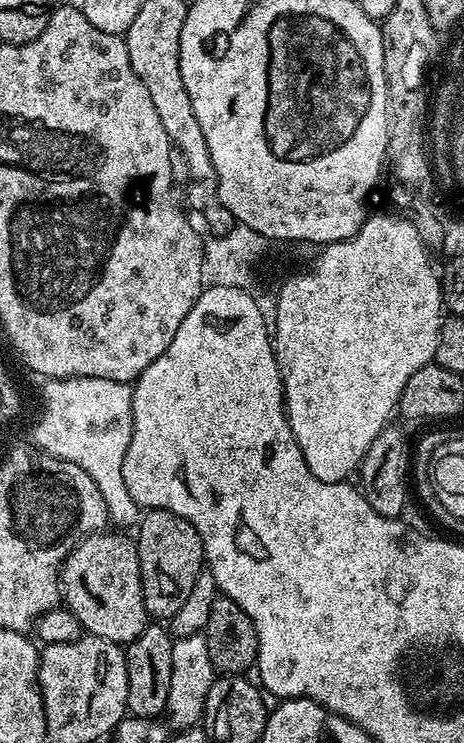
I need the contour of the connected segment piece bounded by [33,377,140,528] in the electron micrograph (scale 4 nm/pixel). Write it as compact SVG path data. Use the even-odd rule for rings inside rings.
M84 377L49 379L45 384L44 406L33 443L62 461L81 465L98 486L106 502L109 521L120 528L133 527L139 521L140 507L131 498L122 478L122 461L133 432L133 387L117 380Z

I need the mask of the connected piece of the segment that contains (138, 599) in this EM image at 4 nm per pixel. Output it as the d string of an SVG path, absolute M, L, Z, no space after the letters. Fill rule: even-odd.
M101 530L83 537L68 553L60 565L60 590L63 603L80 620L81 629L89 636L97 636L121 646L127 646L147 628L150 617L144 605L144 591L140 577L140 559L136 553L136 541L120 530Z

